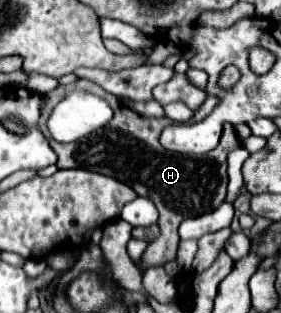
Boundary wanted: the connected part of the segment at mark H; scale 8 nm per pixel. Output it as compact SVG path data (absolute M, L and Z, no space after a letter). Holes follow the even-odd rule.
M80 78L72 84L59 85L45 96L47 96L47 102L41 108L41 118L39 118L37 126L49 140L49 146L59 156L57 168L83 168L83 170L99 172L99 174L105 174L105 176L113 176L113 178L125 182L127 186L131 186L139 196L151 198L155 202L157 210L159 210L161 236L149 244L149 248L145 250L145 254L139 262L139 268L145 270L145 268L151 268L151 266L157 266L157 264L167 264L169 260L175 260L177 258L177 248L175 248L177 228L179 228L181 220L207 214L207 212L215 210L219 204L225 202L225 194L227 194L227 154L241 146L239 136L235 140L235 128L231 124L223 124L219 148L215 148L213 152L203 154L203 156L193 156L193 160L191 160L189 154L185 156L185 154L169 152L161 146L159 136L161 136L161 130L167 124L171 124L169 118L161 118L161 120L141 118L133 110L129 110L125 104L121 104L121 100L117 96L106 92L92 81ZM75 89L87 90L102 98L107 98L107 102L111 104L115 114L113 114L113 120L107 124L105 130L97 130L97 132L85 136L79 142L57 144L55 140L50 138L46 127L47 118L59 103L59 100L69 90ZM157 196L161 196L163 202L157 202Z

